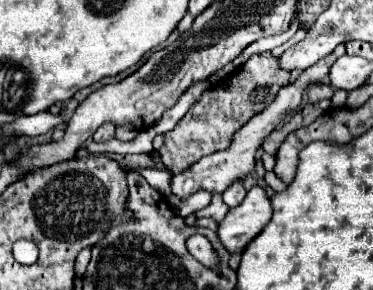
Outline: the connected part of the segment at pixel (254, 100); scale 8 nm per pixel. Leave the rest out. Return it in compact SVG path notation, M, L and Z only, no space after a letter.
M270 52L254 54L248 62L236 68L220 84L206 90L204 96L178 122L178 126L164 134L164 146L158 150L164 166L172 174L178 174L178 172L184 172L196 160L200 160L202 156L208 156L220 148L226 148L230 144L232 134L240 126L244 126L254 114L262 112L270 104L270 100L276 96L276 92L288 82L290 82L288 72L278 68L278 60Z

